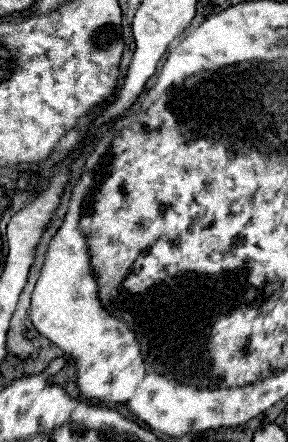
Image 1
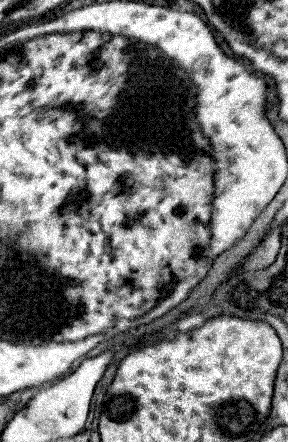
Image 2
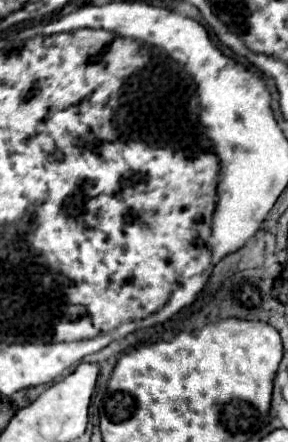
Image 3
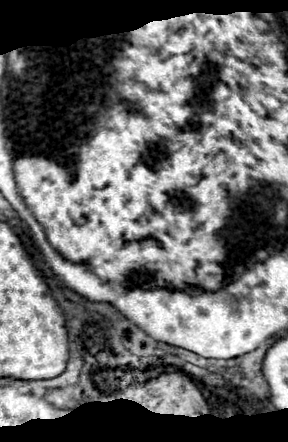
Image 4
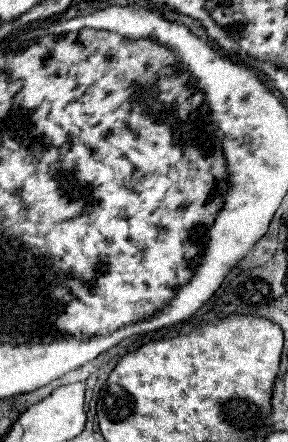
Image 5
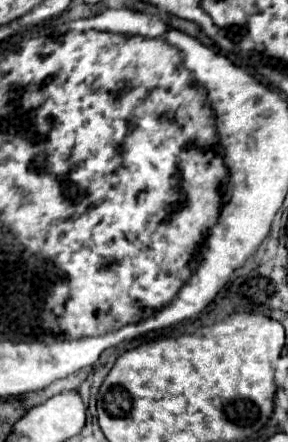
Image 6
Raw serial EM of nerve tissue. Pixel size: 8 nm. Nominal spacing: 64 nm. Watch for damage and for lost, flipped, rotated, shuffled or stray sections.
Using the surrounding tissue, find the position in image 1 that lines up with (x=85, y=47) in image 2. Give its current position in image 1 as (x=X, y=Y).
(x=258, y=365)

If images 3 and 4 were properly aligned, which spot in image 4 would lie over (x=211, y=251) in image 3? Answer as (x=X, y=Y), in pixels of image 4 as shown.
(x=127, y=292)

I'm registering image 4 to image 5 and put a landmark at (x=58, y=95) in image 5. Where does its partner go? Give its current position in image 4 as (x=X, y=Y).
(x=252, y=114)

